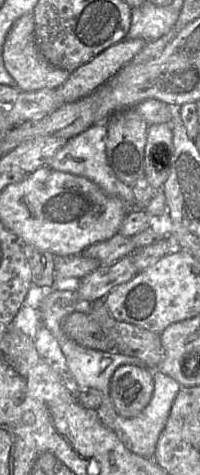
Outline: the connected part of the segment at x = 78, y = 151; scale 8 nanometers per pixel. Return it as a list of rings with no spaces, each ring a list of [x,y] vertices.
[[[104,122],[91,126],[82,133],[68,139],[56,152],[47,166],[57,171],[85,177],[94,182],[107,194],[122,199],[128,207],[136,208],[132,186],[120,181],[108,163],[106,156],[106,136],[107,128]]]

